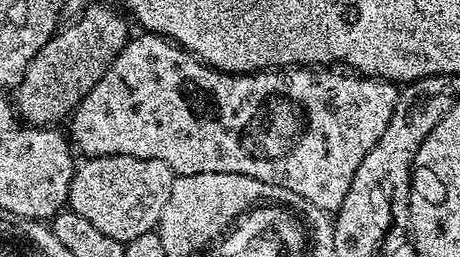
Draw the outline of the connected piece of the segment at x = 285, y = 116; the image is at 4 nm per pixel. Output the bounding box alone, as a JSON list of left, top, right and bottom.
[68,33,396,212]

